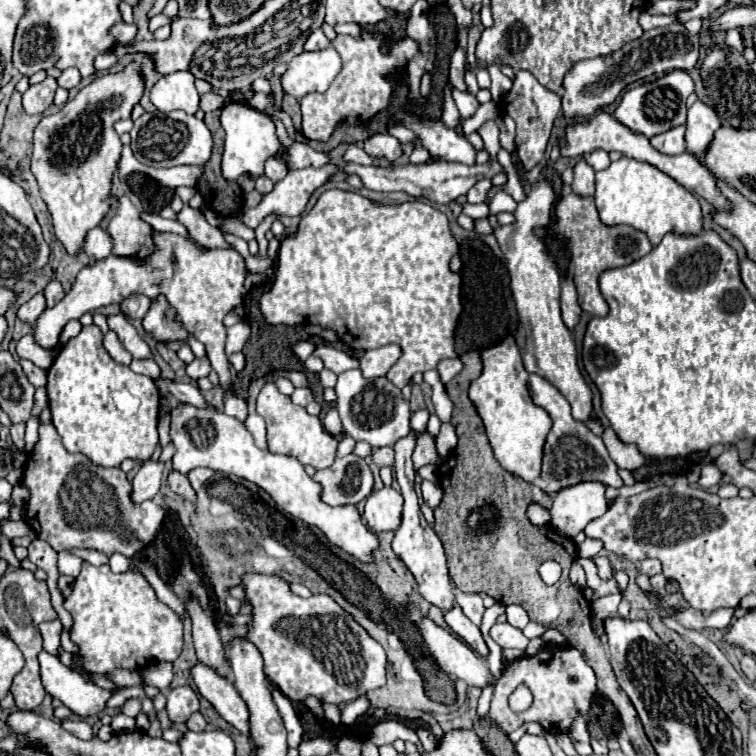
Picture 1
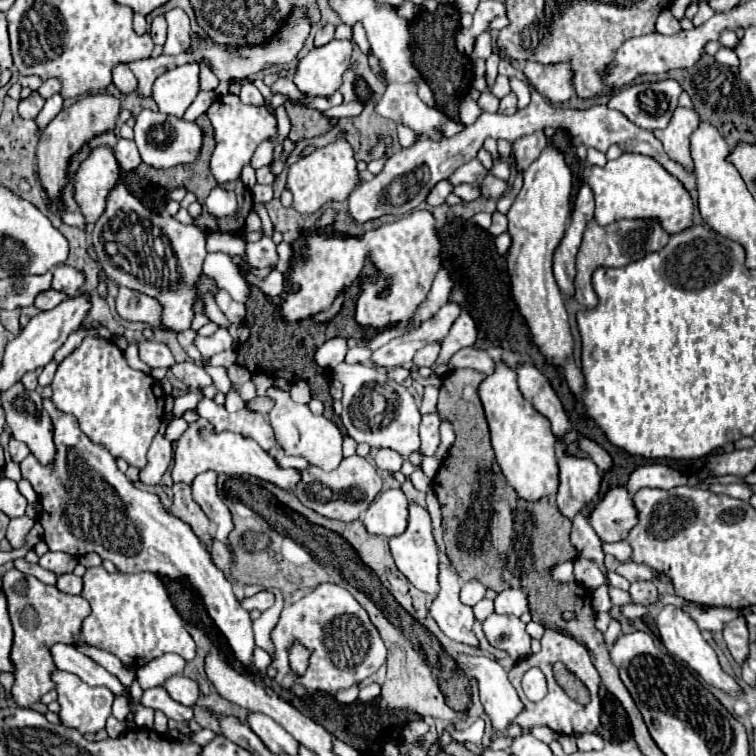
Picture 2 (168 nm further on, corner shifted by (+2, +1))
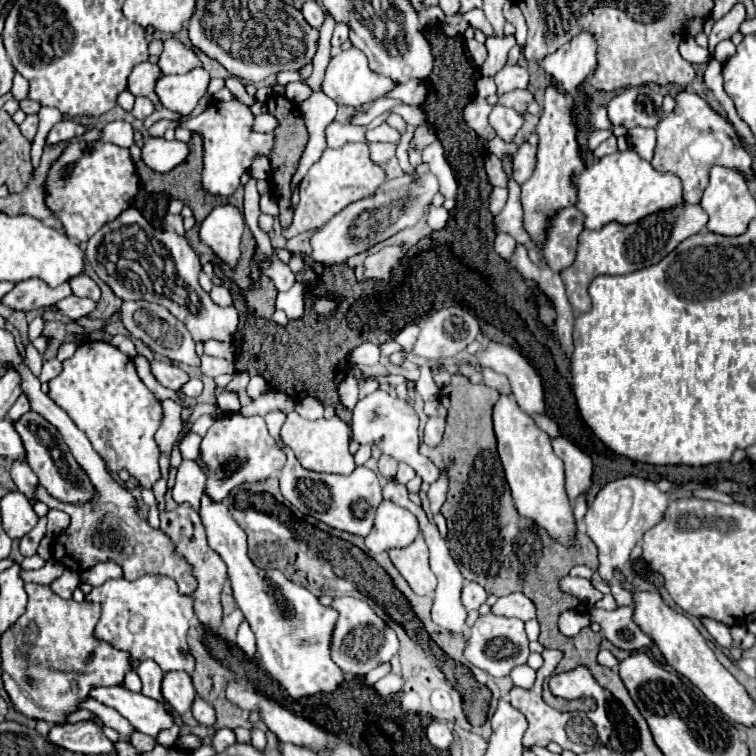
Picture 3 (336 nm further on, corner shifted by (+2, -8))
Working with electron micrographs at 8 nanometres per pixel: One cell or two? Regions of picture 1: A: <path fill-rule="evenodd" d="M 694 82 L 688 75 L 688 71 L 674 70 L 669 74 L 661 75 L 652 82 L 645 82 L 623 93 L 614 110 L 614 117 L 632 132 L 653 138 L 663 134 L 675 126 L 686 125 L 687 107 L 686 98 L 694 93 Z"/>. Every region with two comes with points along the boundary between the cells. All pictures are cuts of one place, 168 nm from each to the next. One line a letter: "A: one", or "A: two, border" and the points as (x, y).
A: one

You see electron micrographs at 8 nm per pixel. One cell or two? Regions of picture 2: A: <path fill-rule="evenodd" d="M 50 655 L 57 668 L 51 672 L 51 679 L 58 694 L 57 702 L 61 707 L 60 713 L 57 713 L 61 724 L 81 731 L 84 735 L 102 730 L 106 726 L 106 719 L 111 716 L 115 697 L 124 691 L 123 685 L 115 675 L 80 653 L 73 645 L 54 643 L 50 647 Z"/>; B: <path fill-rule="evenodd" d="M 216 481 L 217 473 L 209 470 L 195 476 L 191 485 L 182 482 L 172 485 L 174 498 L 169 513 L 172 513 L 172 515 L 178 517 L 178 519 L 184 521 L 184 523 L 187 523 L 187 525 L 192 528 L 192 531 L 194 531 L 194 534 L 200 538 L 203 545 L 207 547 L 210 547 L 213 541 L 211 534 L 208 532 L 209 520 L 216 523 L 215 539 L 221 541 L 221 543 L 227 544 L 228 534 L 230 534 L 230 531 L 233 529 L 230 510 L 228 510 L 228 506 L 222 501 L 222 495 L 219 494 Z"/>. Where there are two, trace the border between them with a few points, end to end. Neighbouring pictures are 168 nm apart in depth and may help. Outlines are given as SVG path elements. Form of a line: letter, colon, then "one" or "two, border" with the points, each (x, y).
A: two, border (57, 668), (72, 672), (91, 685), (107, 686), (117, 695)
B: two, border (191, 485), (190, 492), (193, 500), (209, 519)

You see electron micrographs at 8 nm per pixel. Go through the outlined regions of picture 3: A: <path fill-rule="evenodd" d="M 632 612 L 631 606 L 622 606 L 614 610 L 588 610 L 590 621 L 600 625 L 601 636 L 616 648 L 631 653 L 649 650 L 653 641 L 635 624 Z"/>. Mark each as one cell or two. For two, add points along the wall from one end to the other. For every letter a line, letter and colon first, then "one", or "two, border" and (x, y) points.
A: one

